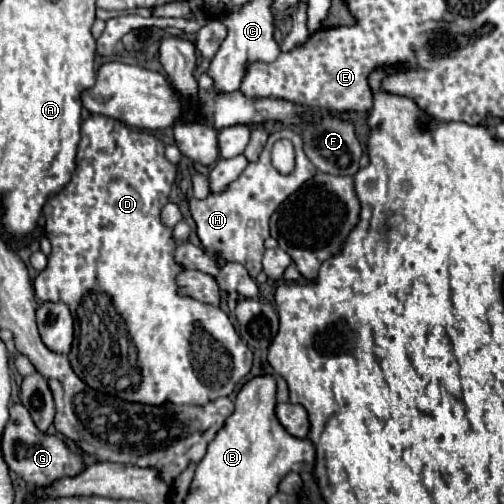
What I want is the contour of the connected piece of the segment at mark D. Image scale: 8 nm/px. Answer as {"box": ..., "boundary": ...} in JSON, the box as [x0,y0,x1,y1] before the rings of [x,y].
{"box":[33,114,253,404],"boundary":[[[93,114],[81,122],[81,142],[77,148],[77,166],[71,176],[71,182],[67,186],[63,186],[55,196],[51,196],[43,206],[43,216],[47,218],[47,224],[45,224],[47,238],[53,248],[51,248],[51,254],[47,256],[47,268],[43,272],[39,272],[39,276],[35,278],[33,284],[35,284],[35,294],[41,302],[53,302],[53,292],[57,292],[59,302],[65,302],[69,306],[69,310],[75,318],[75,346],[69,352],[69,362],[71,362],[75,374],[83,382],[87,382],[89,386],[93,386],[95,390],[101,390],[101,392],[105,392],[105,388],[111,388],[119,398],[129,398],[131,402],[161,404],[161,402],[169,400],[169,402],[205,404],[205,402],[211,402],[213,398],[229,396],[235,390],[239,380],[249,374],[253,354],[241,342],[229,316],[221,308],[217,308],[213,304],[205,304],[193,296],[181,294],[181,290],[179,290],[179,284],[175,278],[185,268],[179,262],[175,262],[175,250],[181,243],[172,238],[174,237],[173,228],[168,228],[161,222],[161,208],[169,200],[169,192],[175,182],[177,168],[175,168],[175,164],[171,164],[165,158],[163,152],[165,152],[163,140],[159,140],[157,136],[147,134],[147,132],[135,132],[135,128],[129,128],[115,118]]]}

